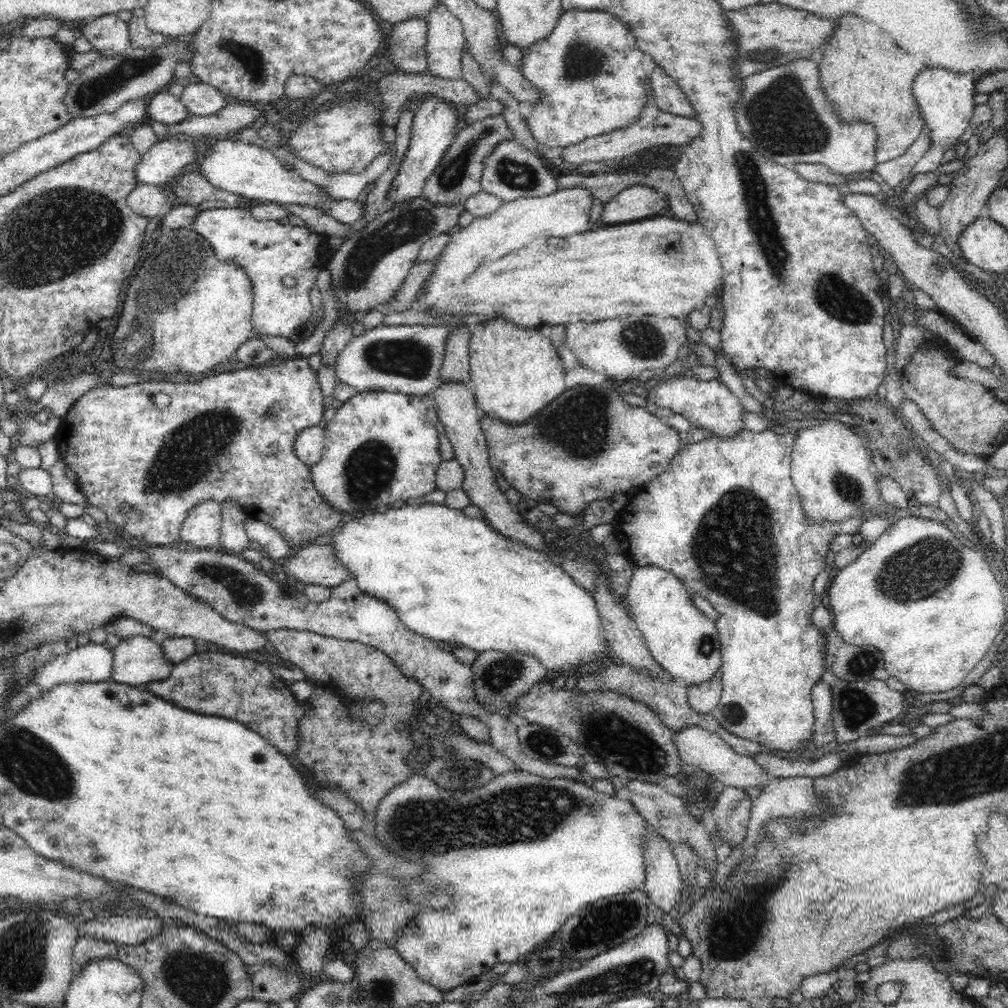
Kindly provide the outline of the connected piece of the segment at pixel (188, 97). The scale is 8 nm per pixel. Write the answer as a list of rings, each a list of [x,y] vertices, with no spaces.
[[[195,81],[183,88],[183,94],[179,100],[184,104],[190,116],[210,116],[229,103],[212,86]]]

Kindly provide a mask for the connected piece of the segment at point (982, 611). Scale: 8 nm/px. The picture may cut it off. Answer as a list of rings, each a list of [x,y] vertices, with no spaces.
[[[912,515],[898,520],[896,524],[889,527],[862,552],[857,560],[842,568],[827,585],[829,609],[832,613],[832,628],[840,634],[842,641],[848,646],[876,647],[884,659],[884,669],[886,669],[888,676],[898,679],[904,688],[913,690],[917,694],[938,694],[938,692],[948,692],[962,685],[966,675],[970,674],[976,668],[976,664],[986,656],[988,649],[994,644],[996,636],[999,635],[998,632],[1002,630],[1004,620],[1006,620],[1004,618],[1004,602],[1006,602],[1004,590],[1002,590],[998,578],[994,576],[990,562],[984,558],[983,554],[977,548],[965,545],[962,540],[954,536],[954,532],[949,530],[946,525]]]

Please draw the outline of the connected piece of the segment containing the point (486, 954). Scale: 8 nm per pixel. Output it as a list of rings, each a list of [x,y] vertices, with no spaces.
[[[420,774],[408,777],[403,783],[395,786],[379,802],[376,818],[376,838],[388,849],[394,850],[412,860],[426,860],[428,870],[424,876],[430,878],[430,884],[450,884],[456,894],[456,906],[450,910],[416,911],[415,920],[418,920],[418,928],[411,933],[404,928],[397,932],[395,949],[401,957],[414,969],[416,975],[432,988],[440,991],[451,990],[458,986],[473,982],[475,978],[492,971],[492,966],[498,962],[523,962],[526,954],[534,948],[542,947],[554,932],[581,909],[602,899],[610,899],[613,896],[632,891],[645,890],[645,844],[649,841],[650,826],[648,821],[640,816],[635,808],[634,801],[621,800],[616,795],[608,795],[592,789],[588,782],[581,782],[565,778],[549,778],[546,776],[526,774],[496,775],[492,784],[486,784],[472,792],[446,792],[438,790],[428,778]]]

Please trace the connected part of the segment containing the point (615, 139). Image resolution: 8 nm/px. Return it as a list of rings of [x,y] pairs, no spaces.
[[[651,102],[647,107],[644,107],[639,119],[634,124],[621,128],[619,131],[583,140],[575,144],[576,146],[564,148],[561,157],[563,161],[573,164],[575,167],[582,163],[600,163],[607,160],[636,157],[645,150],[660,144],[683,144],[686,146],[694,136],[700,134],[700,128],[702,125],[696,119],[662,112],[654,102]]]

